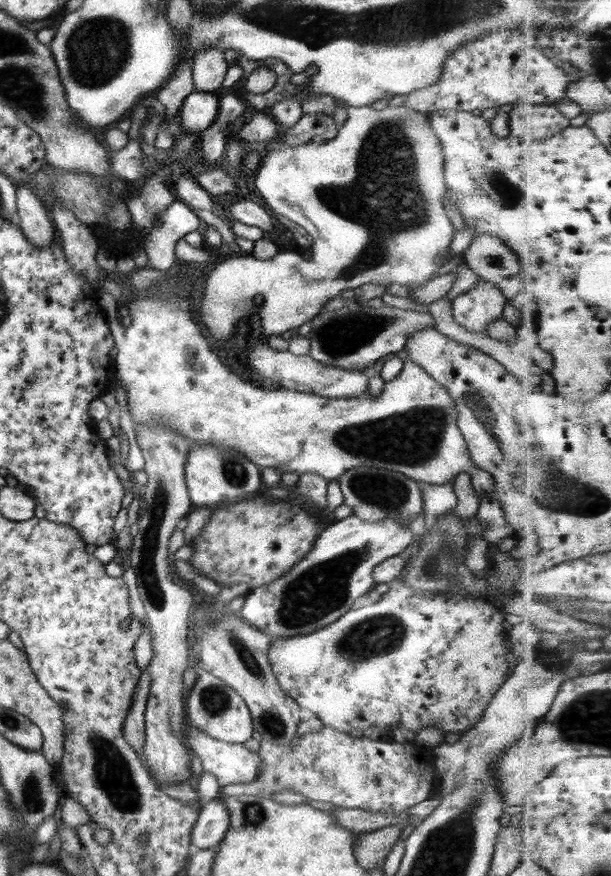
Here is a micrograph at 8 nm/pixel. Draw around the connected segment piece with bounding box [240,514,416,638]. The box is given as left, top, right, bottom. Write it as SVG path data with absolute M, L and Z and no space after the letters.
M350 515L344 520L330 524L325 530L320 530L312 549L290 571L277 580L250 591L244 599L240 610L246 623L271 638L291 638L312 634L321 628L328 627L343 616L356 598L364 596L376 586L372 579L373 568L382 560L387 560L403 552L416 538L408 529L408 524L390 518L377 522L364 522L358 516Z

